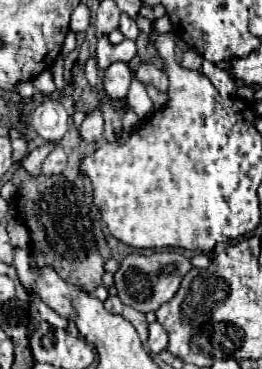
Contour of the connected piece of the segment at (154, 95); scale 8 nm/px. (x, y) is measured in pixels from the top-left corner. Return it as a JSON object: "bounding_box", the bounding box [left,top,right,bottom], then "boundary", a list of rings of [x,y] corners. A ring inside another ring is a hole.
{"bounding_box":[148,85,168,111],"boundary":[[[148,85],[148,95],[150,95],[152,103],[154,103],[154,111],[166,107],[166,103],[168,103],[168,95],[166,95],[166,93],[160,93],[158,89],[154,89],[154,87]]]}

